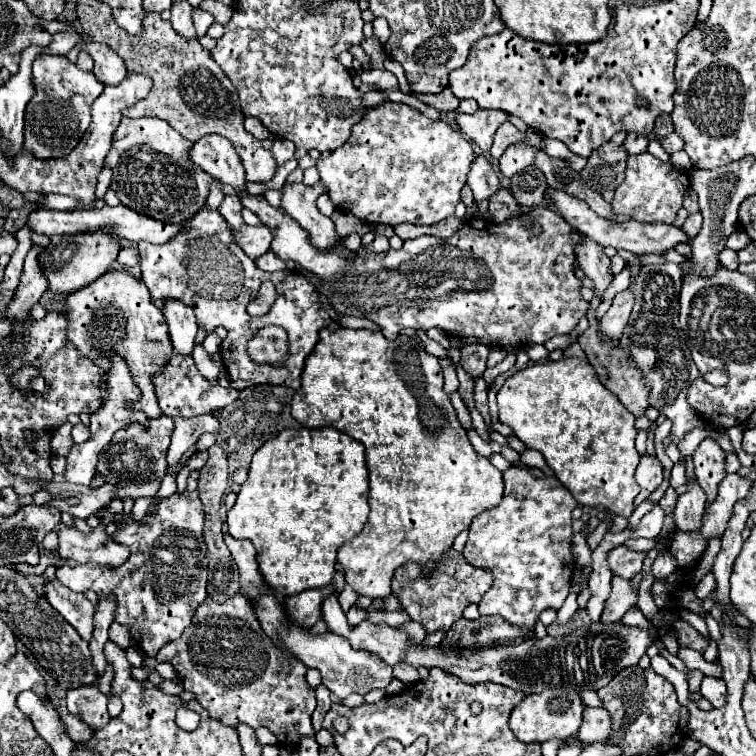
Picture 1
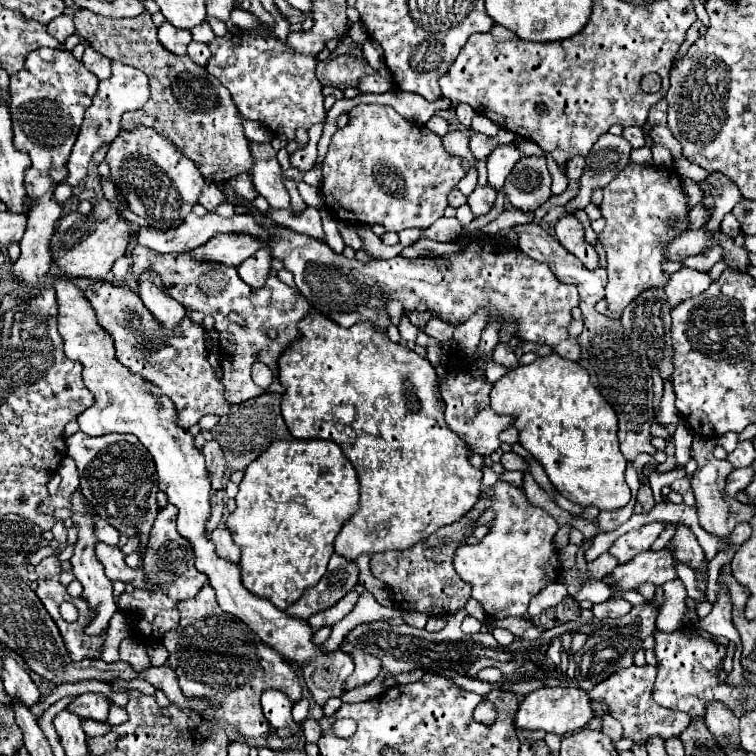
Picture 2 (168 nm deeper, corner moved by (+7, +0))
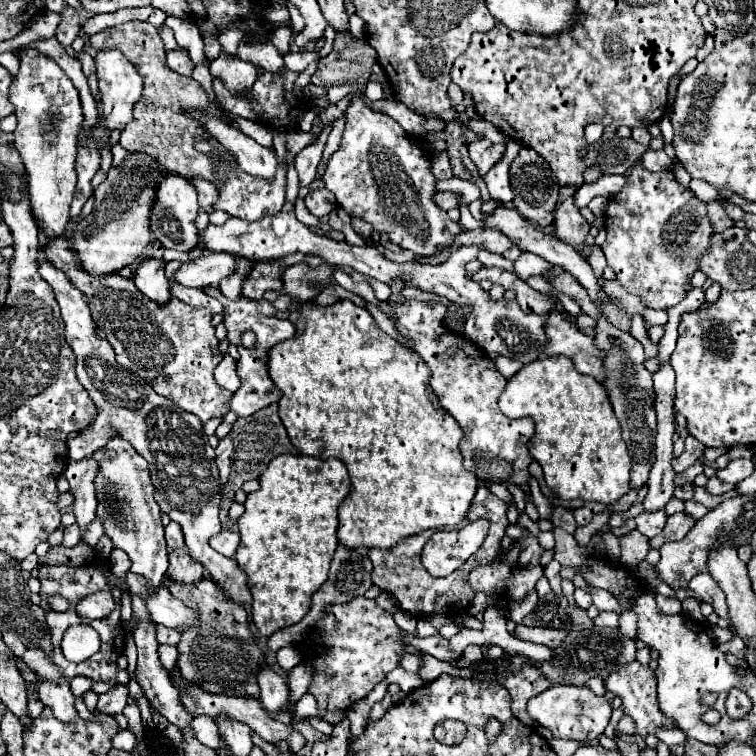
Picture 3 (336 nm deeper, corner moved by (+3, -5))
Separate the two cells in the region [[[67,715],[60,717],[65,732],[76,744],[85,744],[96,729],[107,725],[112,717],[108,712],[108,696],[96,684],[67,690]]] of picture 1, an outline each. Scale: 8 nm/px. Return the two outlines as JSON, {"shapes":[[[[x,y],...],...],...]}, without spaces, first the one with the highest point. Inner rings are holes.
{"shapes":[[[[95,683],[67,690],[66,700],[69,713],[93,730],[101,729],[112,719],[108,712],[108,696]]],[[[67,713],[60,717],[61,724],[64,725],[65,732],[72,741],[76,744],[85,744],[89,741],[90,736],[93,736],[94,730],[88,725],[83,724],[79,717],[73,716],[72,713]]]]}

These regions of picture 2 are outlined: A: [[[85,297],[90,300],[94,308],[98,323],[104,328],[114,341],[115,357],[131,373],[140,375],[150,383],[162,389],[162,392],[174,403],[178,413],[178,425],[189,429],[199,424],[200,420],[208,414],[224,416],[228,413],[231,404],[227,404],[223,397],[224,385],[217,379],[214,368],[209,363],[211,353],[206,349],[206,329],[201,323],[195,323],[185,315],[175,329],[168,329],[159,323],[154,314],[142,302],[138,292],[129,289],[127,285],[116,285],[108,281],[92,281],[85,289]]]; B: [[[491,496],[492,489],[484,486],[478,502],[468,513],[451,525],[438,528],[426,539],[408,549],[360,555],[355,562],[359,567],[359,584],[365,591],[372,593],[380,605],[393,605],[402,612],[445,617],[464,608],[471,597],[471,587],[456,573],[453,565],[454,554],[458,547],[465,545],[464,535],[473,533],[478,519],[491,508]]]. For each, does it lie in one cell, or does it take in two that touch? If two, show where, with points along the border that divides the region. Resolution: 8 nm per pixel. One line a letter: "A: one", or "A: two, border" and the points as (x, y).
A: one
B: two, border (373, 555), (368, 563), (368, 568), (386, 585), (393, 604)

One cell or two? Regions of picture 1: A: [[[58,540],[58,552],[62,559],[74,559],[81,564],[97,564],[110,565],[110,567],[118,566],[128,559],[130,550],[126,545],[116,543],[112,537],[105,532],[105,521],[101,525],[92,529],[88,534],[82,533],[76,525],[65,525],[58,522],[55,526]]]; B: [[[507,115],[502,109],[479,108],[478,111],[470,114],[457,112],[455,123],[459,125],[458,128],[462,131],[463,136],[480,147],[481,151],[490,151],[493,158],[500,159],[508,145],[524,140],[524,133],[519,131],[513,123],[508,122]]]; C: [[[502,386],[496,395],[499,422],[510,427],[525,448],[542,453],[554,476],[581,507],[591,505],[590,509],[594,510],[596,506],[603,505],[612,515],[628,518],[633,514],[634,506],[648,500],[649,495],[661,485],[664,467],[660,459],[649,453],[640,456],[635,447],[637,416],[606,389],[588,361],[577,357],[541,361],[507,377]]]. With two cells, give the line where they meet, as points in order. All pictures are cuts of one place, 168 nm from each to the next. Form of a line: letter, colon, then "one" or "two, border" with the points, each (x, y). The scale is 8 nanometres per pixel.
A: one
B: two, border (507, 122), (503, 122), (494, 131), (490, 150)
C: two, border (640, 456), (633, 473), (639, 489), (633, 501), (634, 505)

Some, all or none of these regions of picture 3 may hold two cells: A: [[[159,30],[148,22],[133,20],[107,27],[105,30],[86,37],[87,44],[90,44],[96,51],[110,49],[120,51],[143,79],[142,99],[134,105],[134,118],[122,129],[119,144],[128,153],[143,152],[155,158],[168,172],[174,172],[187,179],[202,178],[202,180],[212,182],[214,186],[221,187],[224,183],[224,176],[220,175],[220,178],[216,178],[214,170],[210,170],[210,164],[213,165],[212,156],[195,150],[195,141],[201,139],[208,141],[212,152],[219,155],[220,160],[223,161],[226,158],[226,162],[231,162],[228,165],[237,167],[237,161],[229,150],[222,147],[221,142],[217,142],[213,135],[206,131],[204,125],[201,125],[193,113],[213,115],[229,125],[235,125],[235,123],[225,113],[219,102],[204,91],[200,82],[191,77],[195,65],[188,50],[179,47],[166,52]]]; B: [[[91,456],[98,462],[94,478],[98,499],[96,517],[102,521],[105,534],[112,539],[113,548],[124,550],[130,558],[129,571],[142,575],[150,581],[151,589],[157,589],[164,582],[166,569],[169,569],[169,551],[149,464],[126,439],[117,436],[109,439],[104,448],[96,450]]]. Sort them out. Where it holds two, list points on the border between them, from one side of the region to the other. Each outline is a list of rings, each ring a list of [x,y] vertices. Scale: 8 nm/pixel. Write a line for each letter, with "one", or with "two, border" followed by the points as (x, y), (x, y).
A: two, border (166, 52), (164, 54), (166, 63), (175, 71), (190, 77)
B: one

